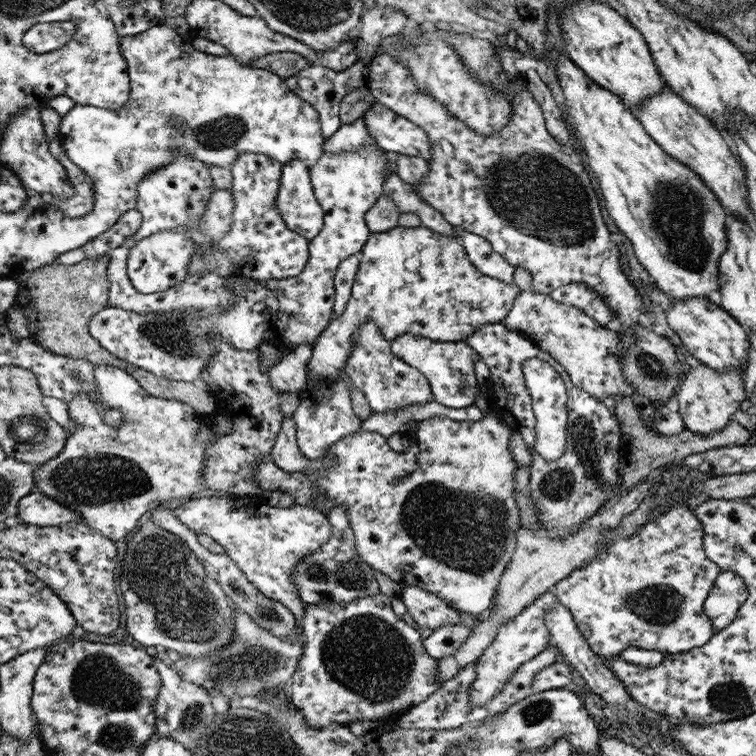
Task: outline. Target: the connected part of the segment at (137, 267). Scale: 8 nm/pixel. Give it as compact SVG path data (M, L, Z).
M173 226L143 238L131 248L127 261L127 274L132 287L142 294L152 294L169 290L185 281L188 265L196 250L198 245L191 240L189 226Z

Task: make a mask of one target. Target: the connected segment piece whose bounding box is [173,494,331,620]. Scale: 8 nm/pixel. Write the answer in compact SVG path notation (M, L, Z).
M228 494L193 496L173 513L190 531L206 534L219 542L243 575L264 596L282 602L299 620L303 617L307 603L300 598L292 578L293 570L303 558L314 554L330 540L330 524L325 513L296 504L288 508L274 507L266 504L262 497Z

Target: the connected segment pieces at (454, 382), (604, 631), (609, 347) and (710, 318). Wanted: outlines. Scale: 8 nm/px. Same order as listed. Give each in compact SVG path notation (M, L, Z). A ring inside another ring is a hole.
M406 333L390 342L393 353L406 364L418 369L428 380L433 400L438 404L448 408L467 408L475 402L478 394L475 364L481 356L466 341L436 342L431 338Z
M678 489L668 496L668 501L672 504L666 508L664 513L661 513L660 516L657 514L654 519L640 527L640 529L636 530L636 533L631 534L628 538L618 538L614 543L609 545L602 554L591 559L587 565L572 571L567 577L559 580L554 586L556 598L572 613L578 630L588 641L589 647L599 657L601 656L601 658L612 658L617 654L620 655L624 648L634 646L636 648L643 648L644 650L656 650L665 654L685 653L693 648L704 646L710 638L716 634L716 632L713 631L711 620L706 616L704 606L706 597L722 570L715 562L712 562L706 556L703 547L704 529L702 529L702 524L696 518L695 513L690 511L687 503L688 498L684 495L679 496L678 491L681 490Z
M521 292L514 301L514 305L505 319L505 327L514 333L533 340L549 356L553 356L570 376L574 386L587 392L598 400L606 401L610 395L630 396L635 391L632 386L624 380L621 364L617 358L619 352L619 334L598 324L590 316L583 314L578 308L556 302L550 295L538 294L536 292Z
M685 298L674 300L666 313L670 328L678 334L687 351L701 364L712 370L726 372L733 366L744 365L744 372L749 362L750 334L734 317L730 317L722 306L717 306L706 298Z

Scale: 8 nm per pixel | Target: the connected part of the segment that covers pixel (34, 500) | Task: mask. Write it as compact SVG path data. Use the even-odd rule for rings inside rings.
M35 490L19 500L17 515L15 521L18 523L40 527L59 526L73 521L82 523L82 517L75 510Z

